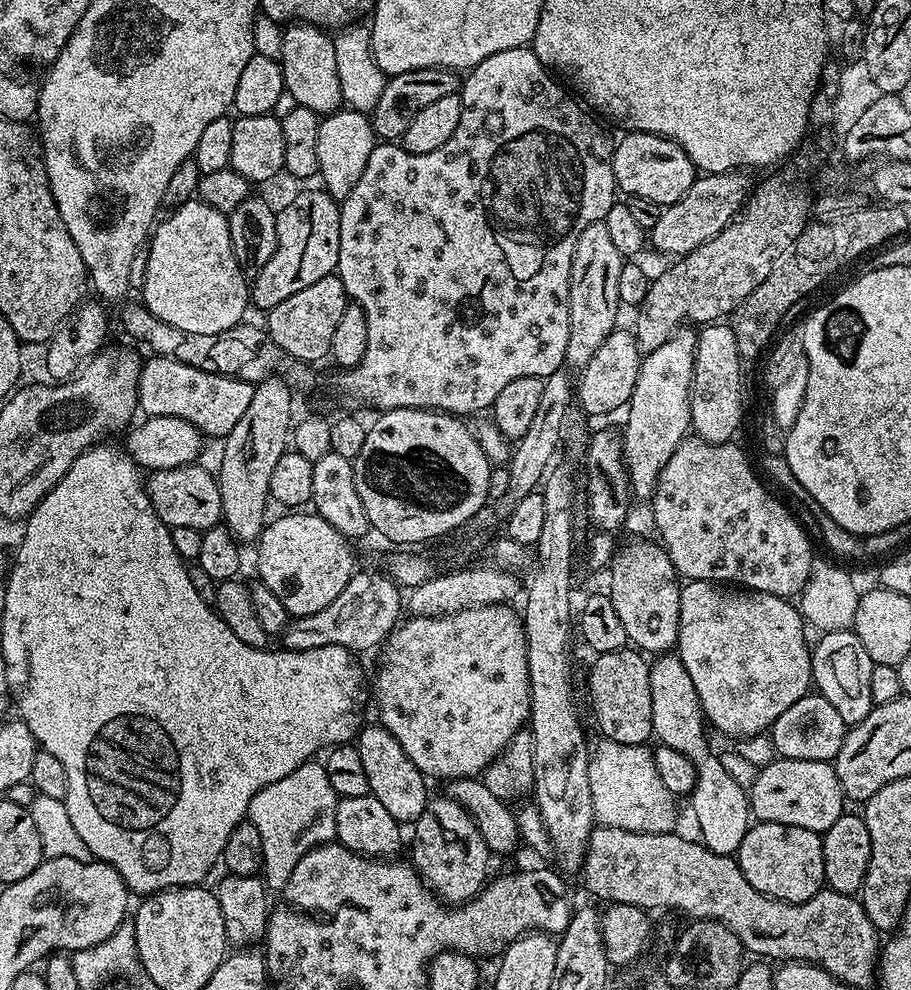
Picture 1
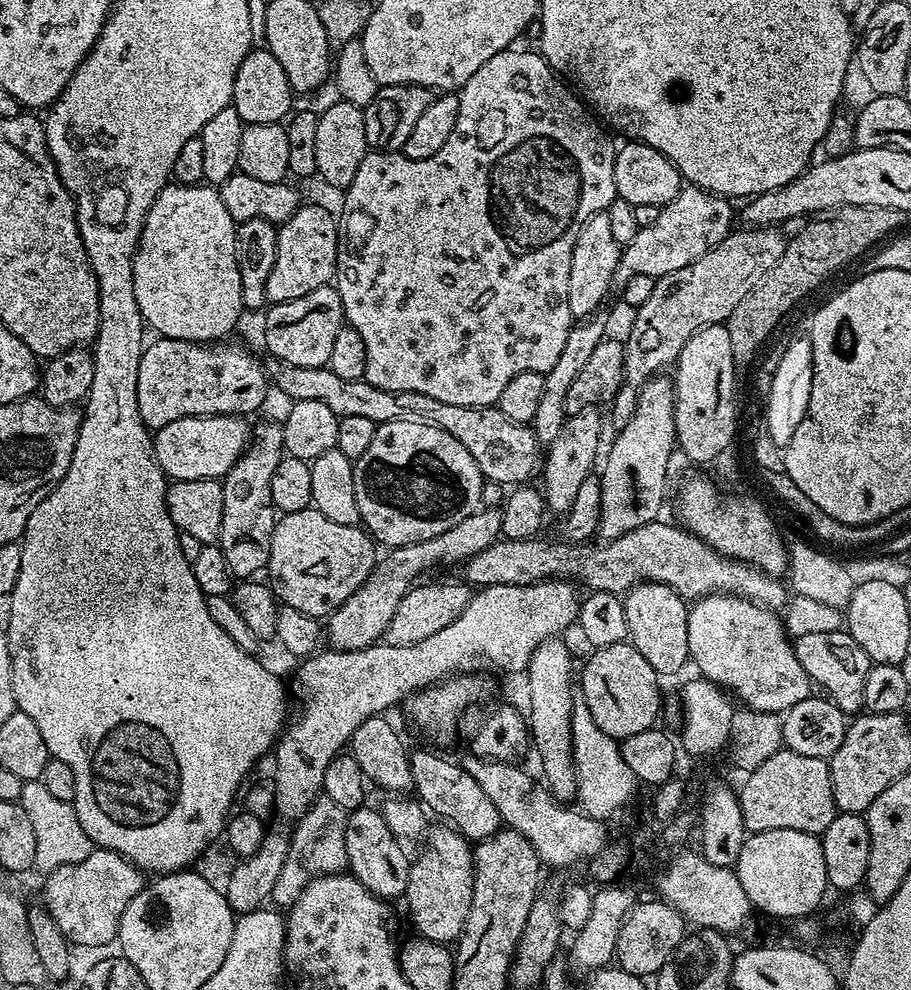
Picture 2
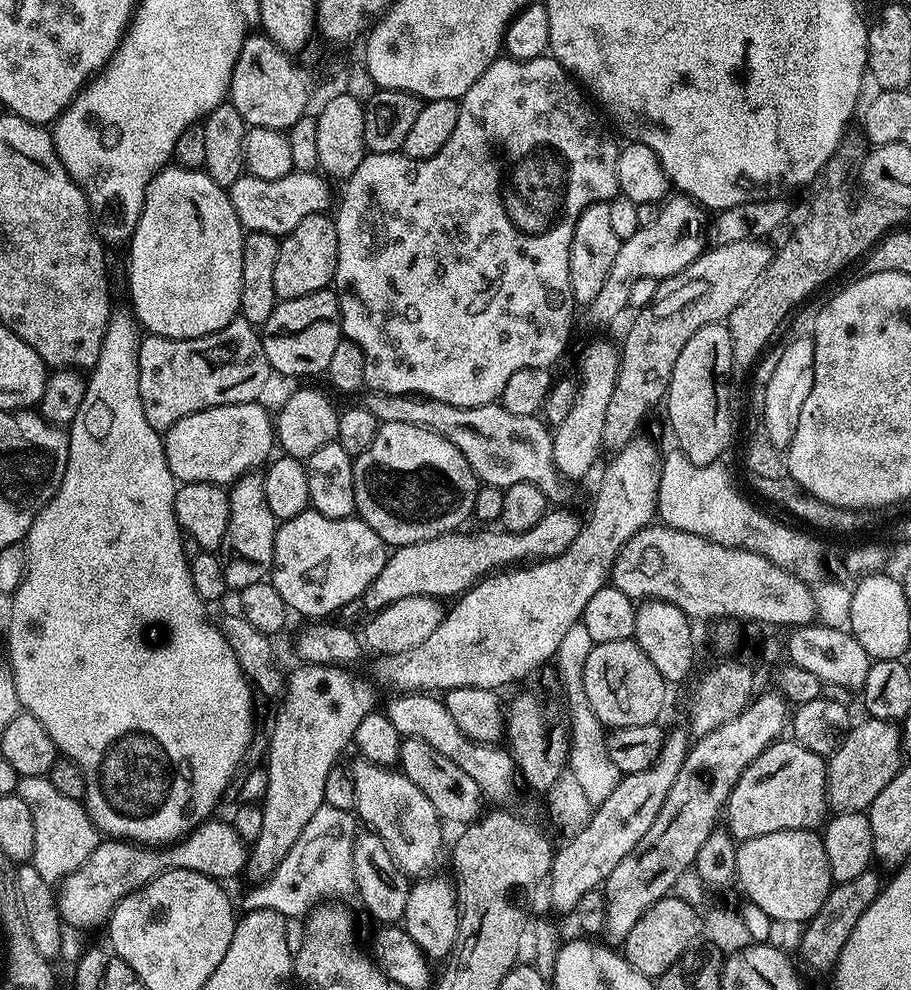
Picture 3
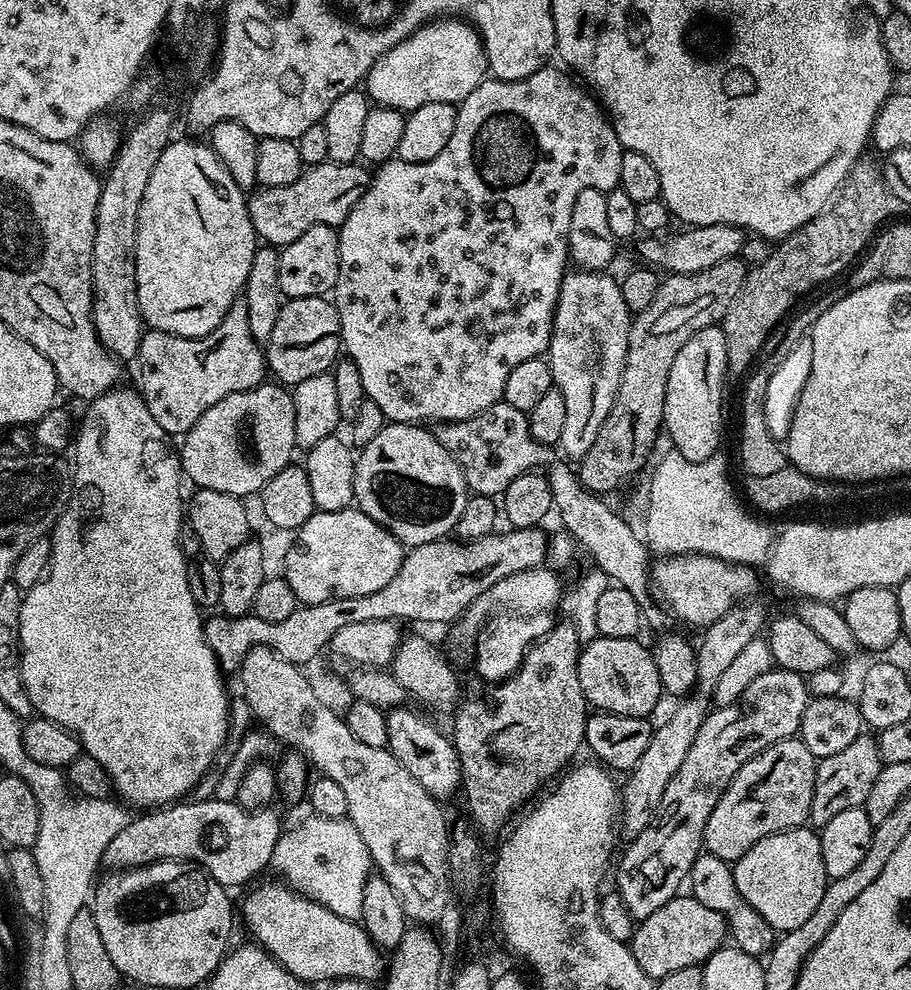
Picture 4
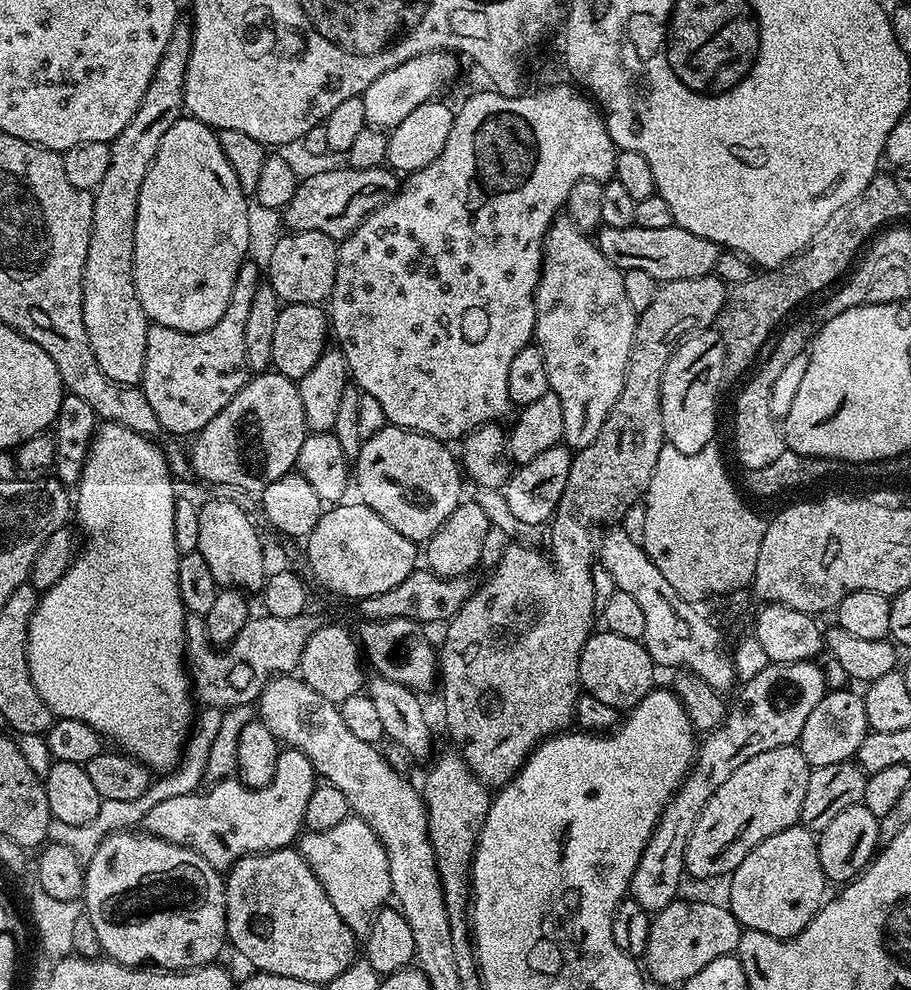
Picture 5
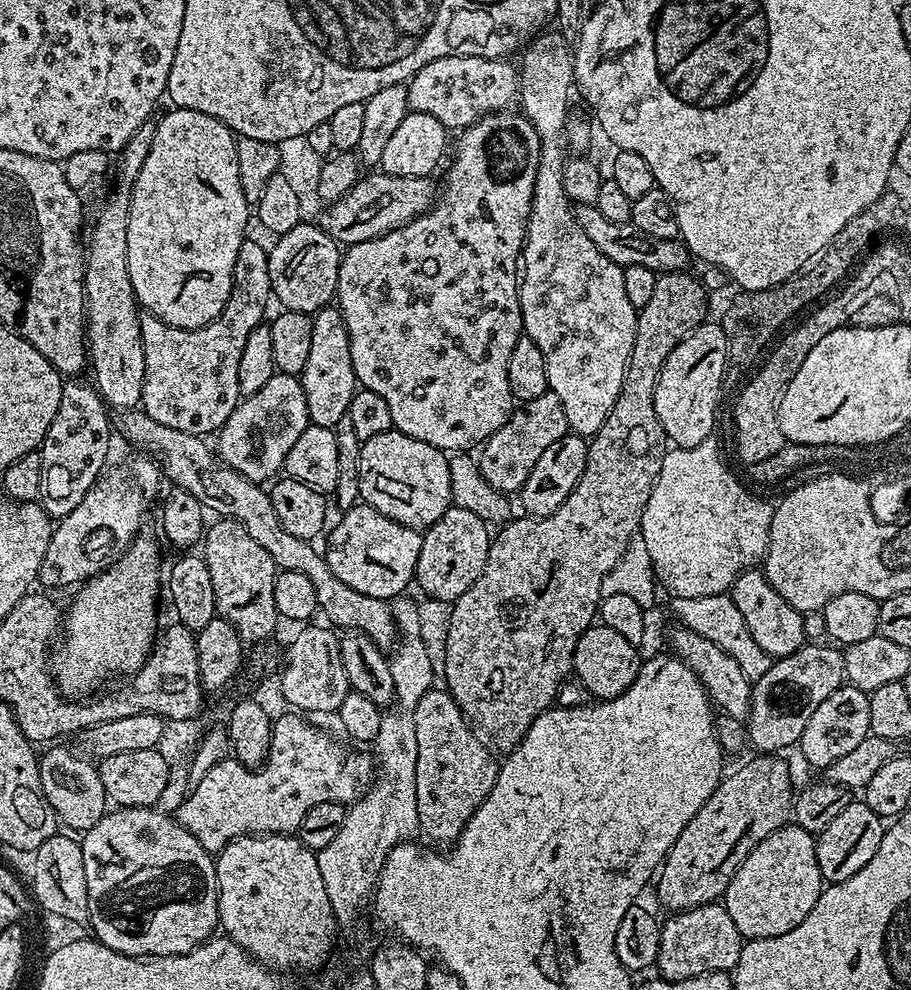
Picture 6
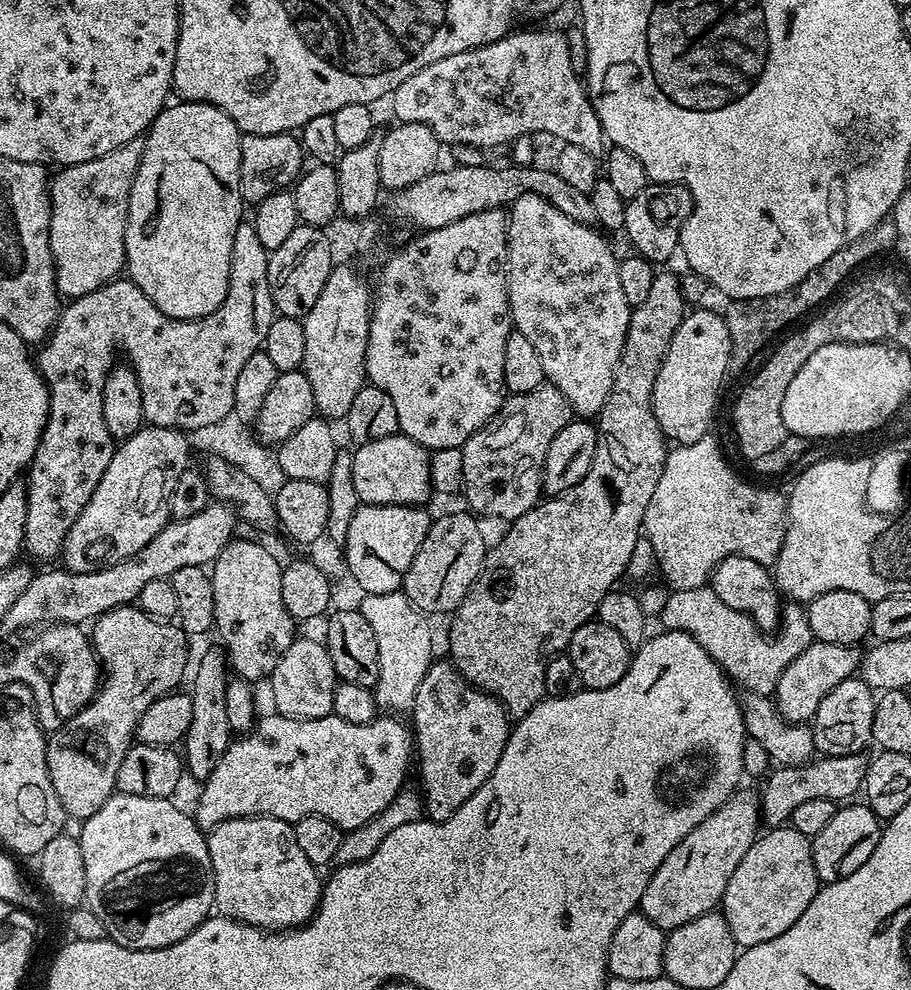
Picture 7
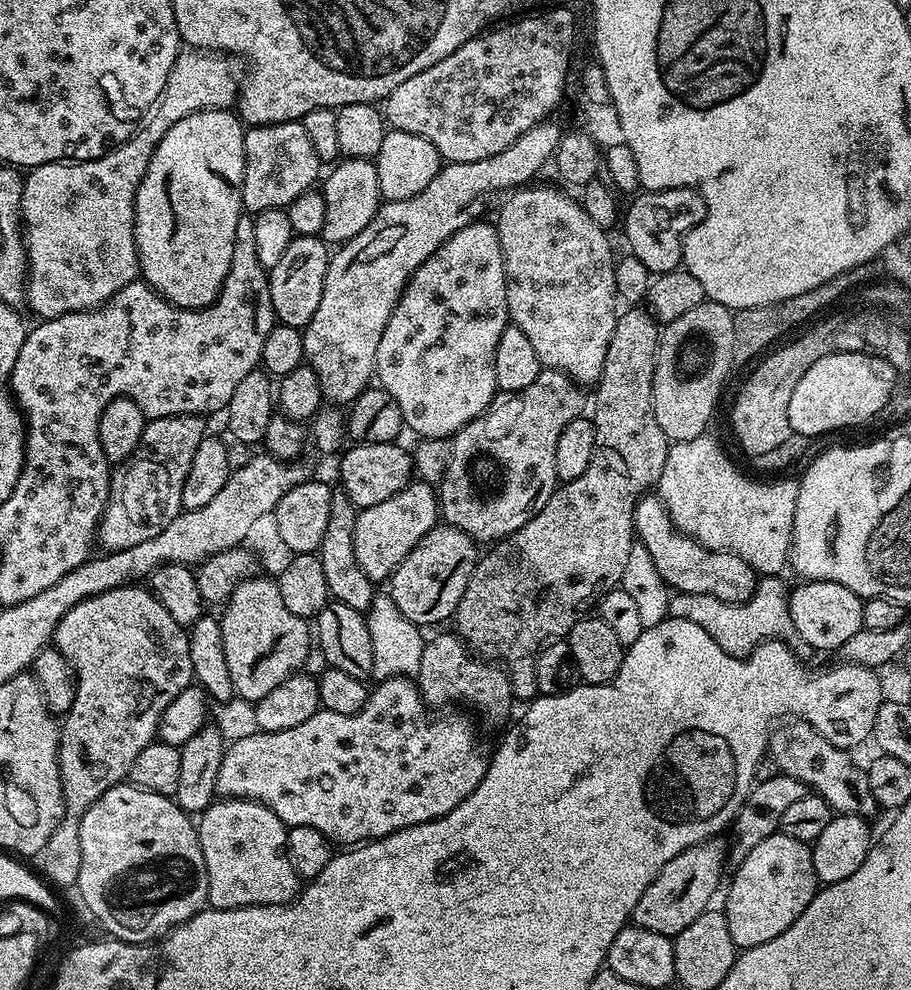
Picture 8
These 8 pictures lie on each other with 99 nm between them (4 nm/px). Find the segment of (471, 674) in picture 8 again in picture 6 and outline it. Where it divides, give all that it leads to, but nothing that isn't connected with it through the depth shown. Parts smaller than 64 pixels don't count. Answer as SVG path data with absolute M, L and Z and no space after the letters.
M433 686L426 695L421 698L414 714L416 733L418 734L418 766L414 770L414 787L416 789L416 801L418 802L418 822L420 832L428 835L430 839L437 840L437 845L448 846L460 837L466 822L486 802L490 790L494 790L498 760L493 749L478 735L475 728L468 723L462 714L458 702L447 690L440 686Z

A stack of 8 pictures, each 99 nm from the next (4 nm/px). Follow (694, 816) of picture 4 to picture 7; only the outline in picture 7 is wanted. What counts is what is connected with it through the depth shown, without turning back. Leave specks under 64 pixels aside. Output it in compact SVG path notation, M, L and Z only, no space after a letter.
M813 639L782 670L776 683L774 699L776 709L782 714L784 720L792 724L808 724L813 719L819 704L840 682L855 677L862 663L862 652L855 644L835 644Z

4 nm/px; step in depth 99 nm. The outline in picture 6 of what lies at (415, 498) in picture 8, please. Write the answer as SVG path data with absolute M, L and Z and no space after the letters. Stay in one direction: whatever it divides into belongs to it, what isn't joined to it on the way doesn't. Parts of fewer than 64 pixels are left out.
M357 502L341 516L344 517L336 525L331 525L332 533L331 528L327 533L328 548L324 552L324 561L330 570L334 570L335 576L346 582L350 590L358 590L358 594L370 594L370 598L387 601L399 597L403 593L400 591L408 583L413 583L423 535L363 502Z

